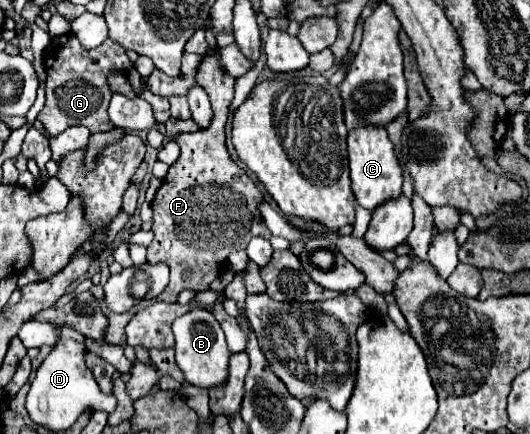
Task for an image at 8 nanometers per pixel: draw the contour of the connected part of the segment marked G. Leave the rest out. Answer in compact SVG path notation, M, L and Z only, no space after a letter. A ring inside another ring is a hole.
M67 33L49 41L43 53L43 63L47 71L47 101L37 119L51 135L59 135L71 125L83 125L91 133L113 129L113 123L107 117L107 107L113 95L107 79L111 73L127 75L127 71L133 67L127 53L119 49L119 45L107 39L97 49L87 51L73 33Z

